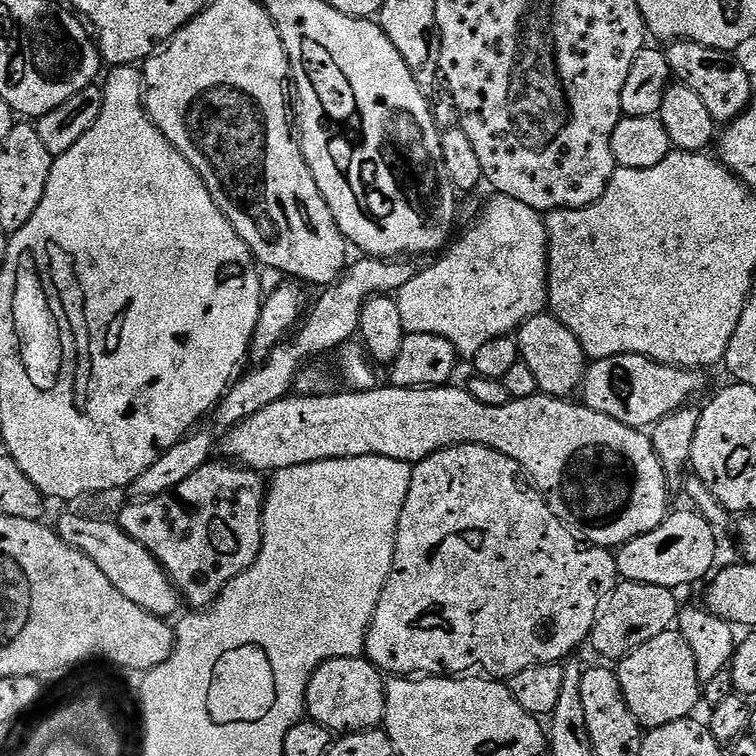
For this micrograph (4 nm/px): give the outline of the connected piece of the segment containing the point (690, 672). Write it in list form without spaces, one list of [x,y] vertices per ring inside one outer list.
[[[676,630],[658,634],[658,638],[650,638],[650,642],[635,648],[629,656],[625,656],[623,660],[619,661],[615,673],[620,680],[622,694],[630,706],[634,718],[648,730],[666,726],[670,722],[689,719],[695,713],[692,711],[695,710],[696,703],[699,705],[702,700],[702,681],[698,678],[694,654],[690,650],[690,646],[686,646],[686,638]]]

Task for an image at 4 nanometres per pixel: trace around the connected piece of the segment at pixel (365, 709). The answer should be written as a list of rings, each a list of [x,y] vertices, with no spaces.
[[[364,656],[334,658],[322,662],[308,683],[304,699],[307,719],[333,734],[379,729],[386,714],[386,676]]]

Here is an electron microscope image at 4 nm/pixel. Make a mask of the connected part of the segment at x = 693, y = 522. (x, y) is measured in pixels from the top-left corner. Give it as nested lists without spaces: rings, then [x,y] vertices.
[[[669,511],[664,521],[654,530],[620,545],[615,553],[617,573],[625,581],[633,580],[639,584],[673,590],[681,590],[680,588],[686,587],[687,584],[696,584],[700,579],[703,581],[713,571],[717,533],[698,511],[689,511]]]

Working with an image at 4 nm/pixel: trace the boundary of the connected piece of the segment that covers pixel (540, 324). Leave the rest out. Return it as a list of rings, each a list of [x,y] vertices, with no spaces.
[[[541,314],[521,324],[514,333],[514,339],[520,348],[520,359],[530,366],[538,389],[545,396],[568,398],[579,389],[584,382],[586,357],[578,338],[561,320],[551,314]]]

